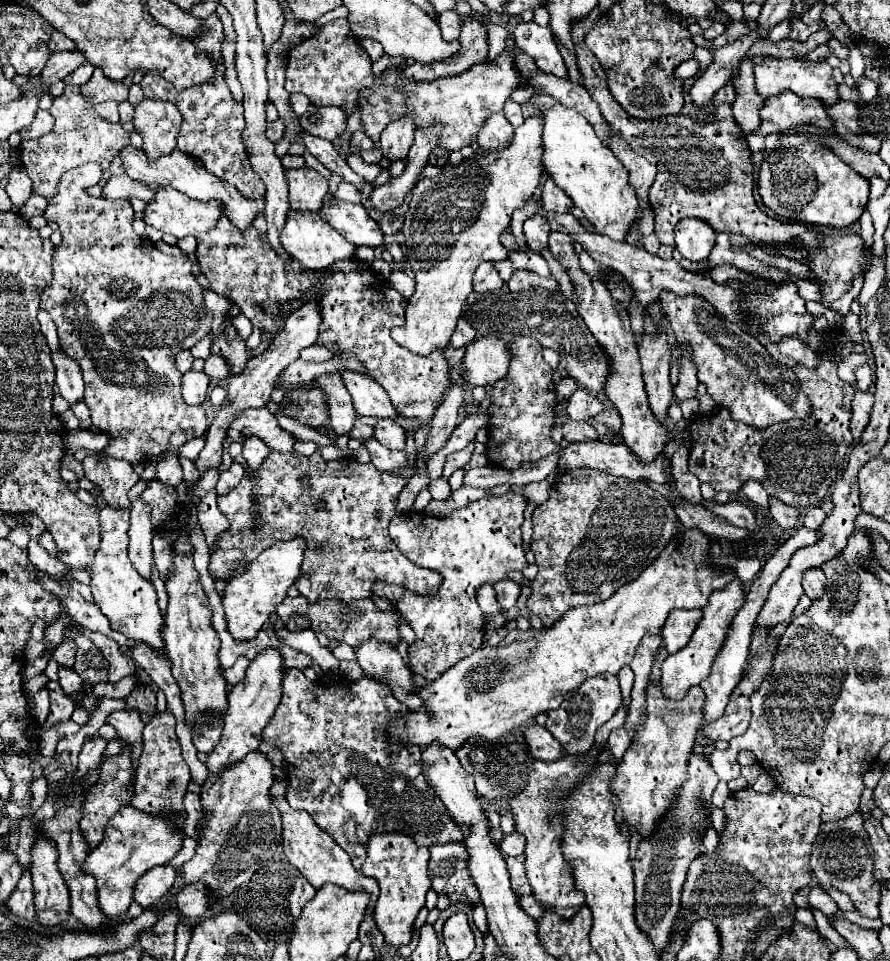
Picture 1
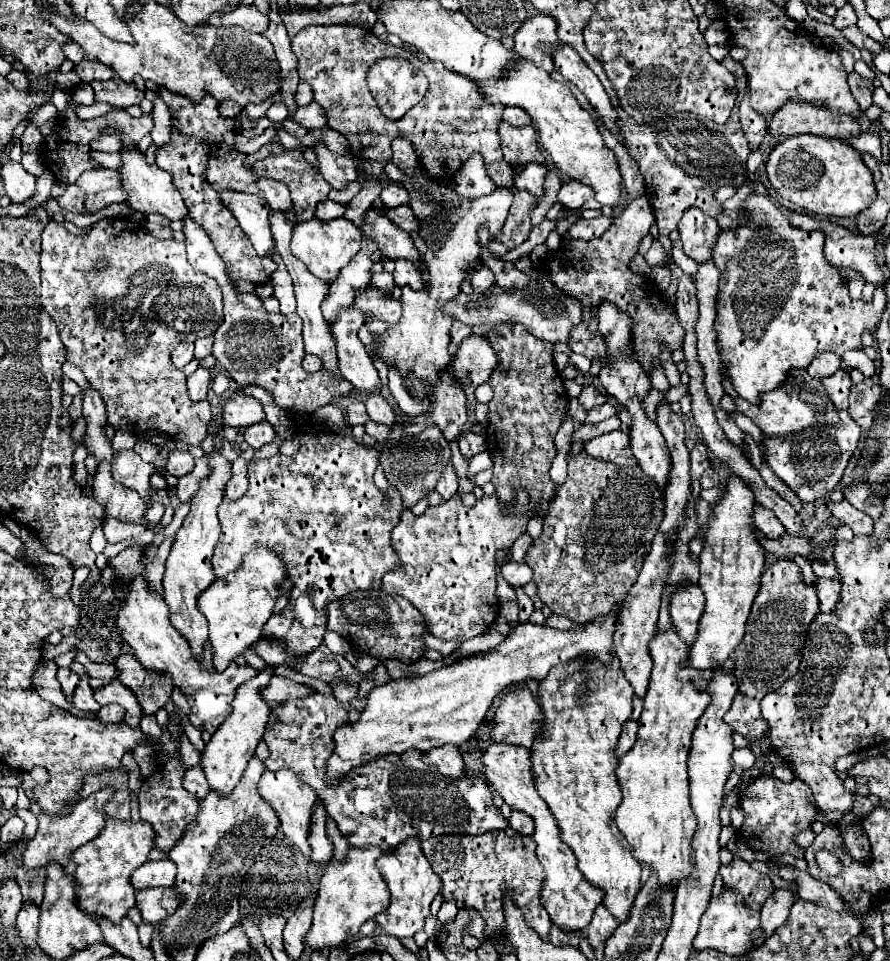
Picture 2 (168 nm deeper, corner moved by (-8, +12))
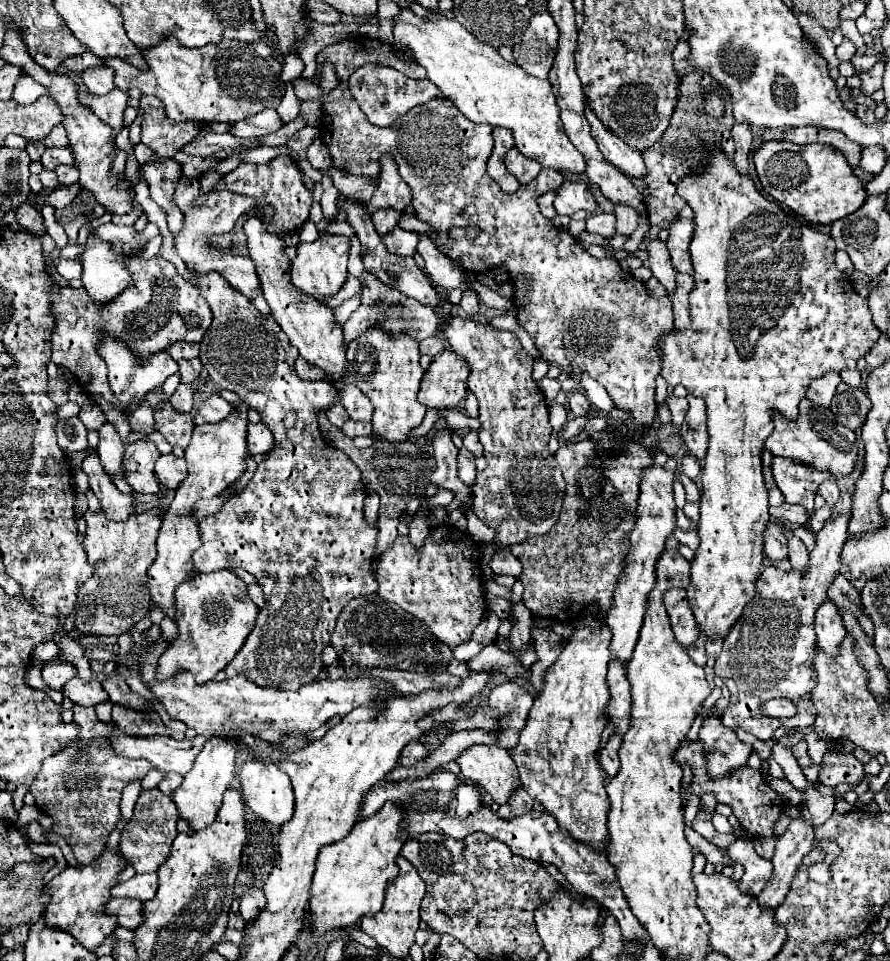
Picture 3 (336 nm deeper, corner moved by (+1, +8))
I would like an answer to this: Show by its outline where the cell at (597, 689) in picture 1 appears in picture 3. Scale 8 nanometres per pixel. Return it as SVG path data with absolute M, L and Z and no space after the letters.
M577 629L571 635L571 639L565 645L565 651L545 673L543 691L535 697L527 723L523 731L519 733L519 745L513 751L513 761L519 769L521 787L535 801L539 801L543 809L557 819L559 827L567 829L575 841L595 851L607 851L607 837L609 837L607 833L609 797L605 793L607 773L603 771L597 759L597 751L601 745L601 733L609 723L609 717L605 715L607 703L611 701L611 695L607 691L607 681L605 681L607 663L611 661L609 643L611 643L609 629L601 629L601 631Z

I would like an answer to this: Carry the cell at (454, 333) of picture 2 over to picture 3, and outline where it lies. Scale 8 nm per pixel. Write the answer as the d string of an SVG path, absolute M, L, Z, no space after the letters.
M433 335L433 337L425 339L425 341L421 341L419 347L421 347L421 353L433 357L433 355L439 355L439 353L443 353L447 349L447 339L441 339L441 335Z

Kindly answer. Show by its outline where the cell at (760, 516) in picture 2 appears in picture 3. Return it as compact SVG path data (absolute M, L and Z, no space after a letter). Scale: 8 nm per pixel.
M773 521L767 523L765 531L763 531L763 549L765 549L765 555L769 561L781 561L781 559L787 559L787 539L781 531L781 527Z

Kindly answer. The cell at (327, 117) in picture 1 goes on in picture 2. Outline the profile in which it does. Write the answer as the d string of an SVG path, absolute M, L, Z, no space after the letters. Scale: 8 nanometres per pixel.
M312 101L304 107L298 107L292 113L292 121L302 127L308 127L308 129L318 129L318 127L326 125L326 115L324 115L324 109Z

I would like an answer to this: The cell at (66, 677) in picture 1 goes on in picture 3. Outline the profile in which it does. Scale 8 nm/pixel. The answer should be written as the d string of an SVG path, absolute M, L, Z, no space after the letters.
M75 705L73 721L81 727L79 743L87 747L65 747L61 753L47 757L29 791L35 797L37 809L53 819L51 829L65 837L73 849L75 859L81 865L87 865L101 855L109 833L121 819L119 801L123 787L129 781L143 779L145 773L151 769L151 763L145 759L129 759L129 763L109 763L109 759L117 755L113 755L113 749L107 747L111 731L101 731L101 727L111 725L97 721L93 707Z

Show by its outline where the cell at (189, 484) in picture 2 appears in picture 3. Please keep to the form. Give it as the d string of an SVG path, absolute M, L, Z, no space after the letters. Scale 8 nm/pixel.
M163 509L147 511L143 515L131 515L127 521L111 521L103 511L87 511L83 517L87 521L83 547L91 563L99 559L107 561L103 569L97 569L89 581L83 583L77 597L77 617L75 627L83 635L121 635L129 631L139 619L143 619L151 605L151 595L147 589L147 569L157 555L157 533L161 527Z

